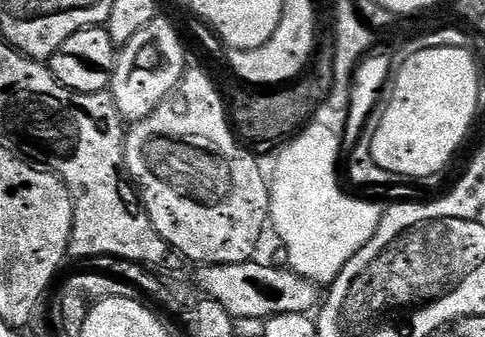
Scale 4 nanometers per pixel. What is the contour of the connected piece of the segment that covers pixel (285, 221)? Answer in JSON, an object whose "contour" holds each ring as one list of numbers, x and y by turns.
{"contour":[[335,131,331,136,326,136,326,140,322,140,322,136,318,136,318,140,314,140,314,136,304,136,299,132,297,136,293,137,293,139,283,147,287,148,283,150,282,157,278,160,278,173,272,176,272,187,270,189,269,219,272,221,272,228,278,231,278,240,280,244,288,248,290,267,302,276,314,281,314,283,319,286,326,286,333,282,334,279,338,277,338,271,340,271,340,269,342,269,342,267,370,241,372,234,376,234,378,224,382,220,383,214,383,209,379,207,377,203,371,202,369,199,366,199,367,201,357,200,354,196,345,196,345,194,342,193,342,188,338,185,338,168,340,172,340,160,338,164,338,143,340,143,340,137]]}

